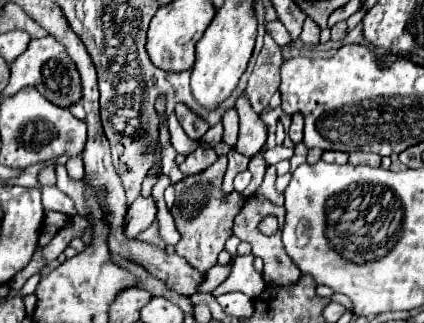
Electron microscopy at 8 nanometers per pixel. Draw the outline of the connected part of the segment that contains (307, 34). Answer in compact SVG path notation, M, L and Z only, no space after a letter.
M306 18L304 28L302 28L302 34L300 34L300 40L302 40L304 44L316 46L316 44L318 44L318 36L320 36L320 28L316 26L316 22L314 22L312 18Z

